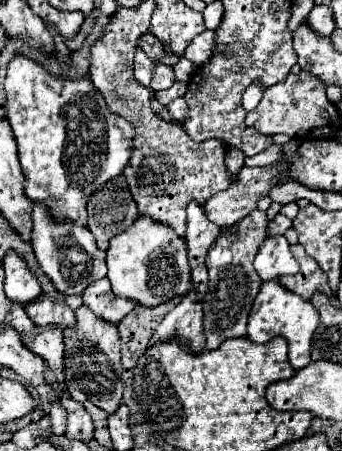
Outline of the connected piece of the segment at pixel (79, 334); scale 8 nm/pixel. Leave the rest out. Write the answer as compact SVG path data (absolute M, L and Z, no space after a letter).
M83 305L75 311L77 327L65 329L65 381L67 391L75 401L85 403L91 401L93 405L101 407L109 415L117 411L123 397L123 383L121 383L121 341L119 331L115 325L107 325L107 321L99 321L89 309Z

